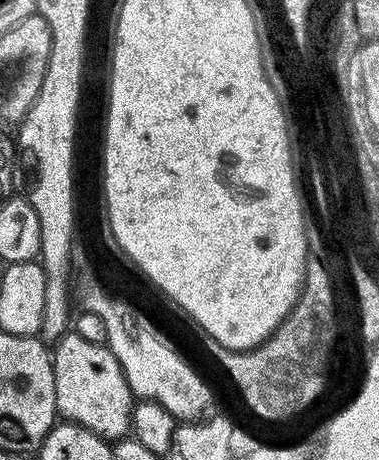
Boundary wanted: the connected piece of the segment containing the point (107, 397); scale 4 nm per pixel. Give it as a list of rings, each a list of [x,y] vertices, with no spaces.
[[[75,331],[66,332],[56,345],[57,350],[54,348],[51,354],[58,414],[64,420],[86,425],[110,443],[124,438],[133,423],[135,398],[119,359],[115,359],[108,344],[87,343],[87,339]]]

